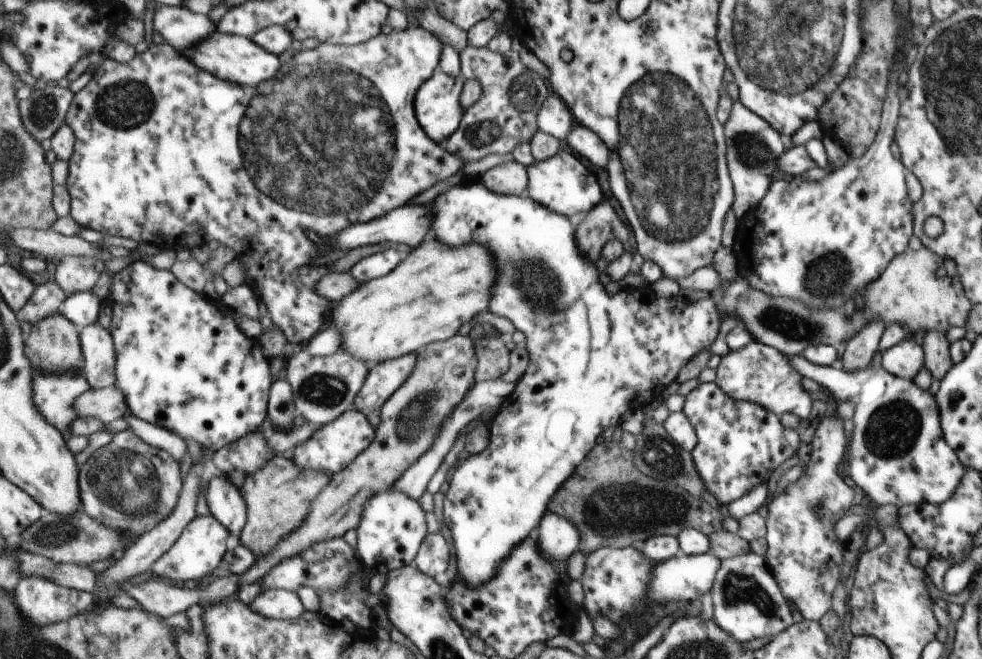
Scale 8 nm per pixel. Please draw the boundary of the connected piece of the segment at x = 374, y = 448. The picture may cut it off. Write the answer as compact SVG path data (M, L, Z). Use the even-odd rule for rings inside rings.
M456 334L441 342L432 342L416 352L417 364L403 385L381 405L380 422L375 429L375 438L354 461L341 472L332 476L332 481L313 501L312 512L295 533L281 541L267 556L256 562L241 576L240 588L263 580L273 567L287 557L295 556L313 543L333 537L342 537L347 530L356 528L364 502L372 494L380 493L393 485L405 469L415 464L427 452L439 433L440 426L452 414L464 394L475 382L476 357L474 344L467 335ZM461 368L461 370L455 370Z

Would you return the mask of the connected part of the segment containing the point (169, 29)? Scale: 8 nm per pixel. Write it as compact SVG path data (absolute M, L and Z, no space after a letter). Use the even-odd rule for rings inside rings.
M158 4L153 16L153 30L178 51L187 52L217 30L207 15L191 12L183 5Z

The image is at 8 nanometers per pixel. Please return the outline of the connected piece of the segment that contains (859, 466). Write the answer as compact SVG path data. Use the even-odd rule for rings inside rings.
M785 355L798 373L814 380L823 390L829 390L836 402L853 402L853 430L850 433L848 453L846 454L845 474L863 490L875 507L892 504L896 508L908 504L928 502L941 504L953 494L959 484L963 465L943 440L938 408L929 391L921 390L912 380L902 379L889 374L882 367L869 367L848 373L842 368L822 367L811 364L800 355Z

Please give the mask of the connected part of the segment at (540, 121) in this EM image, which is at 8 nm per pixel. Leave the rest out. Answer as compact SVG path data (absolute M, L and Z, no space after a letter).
M549 95L536 114L536 125L545 134L563 142L571 131L571 114L557 95Z

